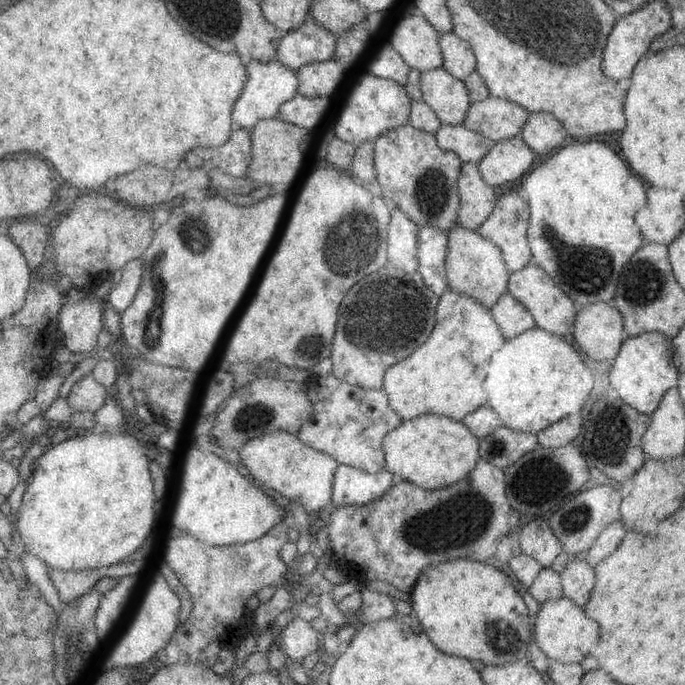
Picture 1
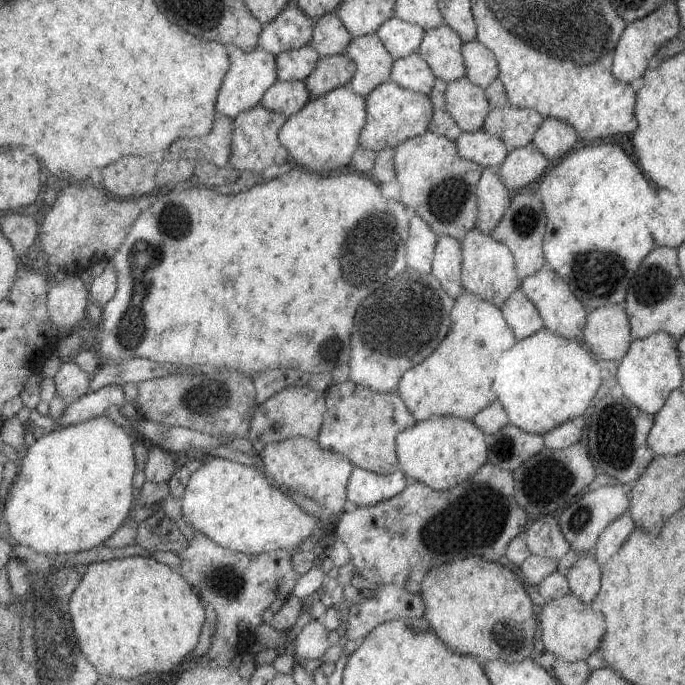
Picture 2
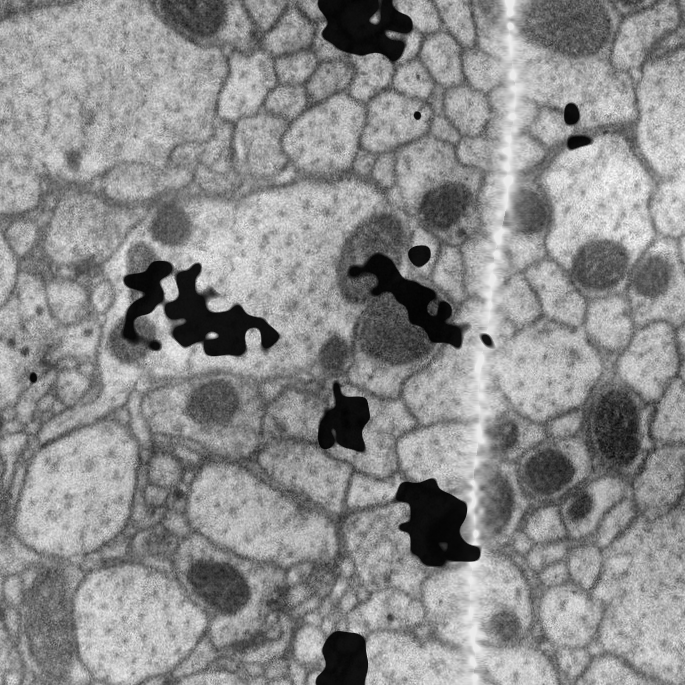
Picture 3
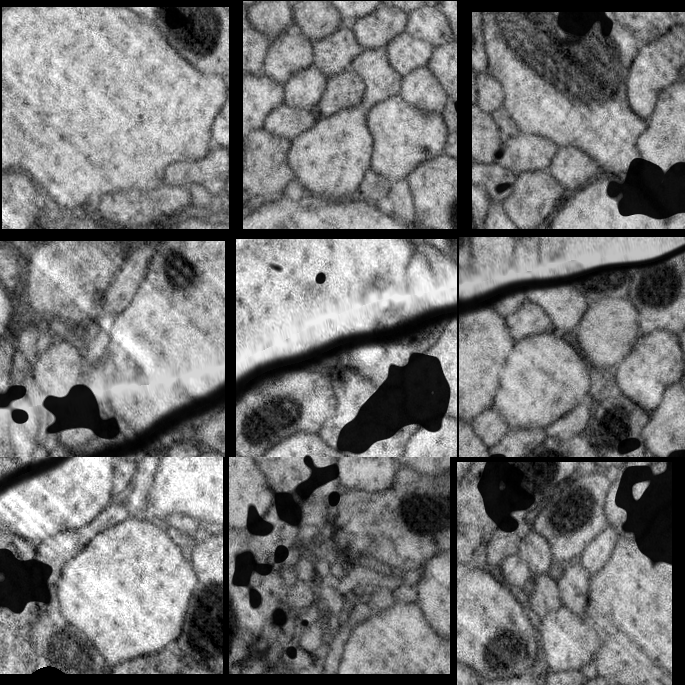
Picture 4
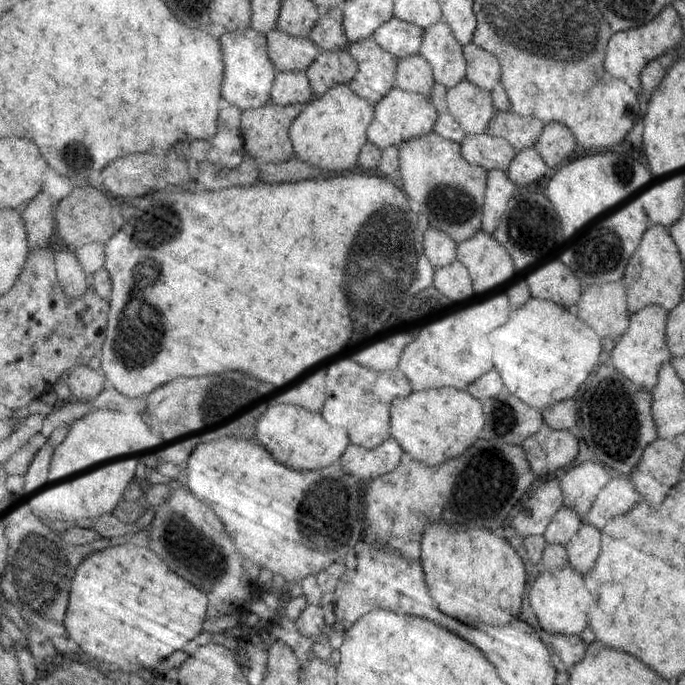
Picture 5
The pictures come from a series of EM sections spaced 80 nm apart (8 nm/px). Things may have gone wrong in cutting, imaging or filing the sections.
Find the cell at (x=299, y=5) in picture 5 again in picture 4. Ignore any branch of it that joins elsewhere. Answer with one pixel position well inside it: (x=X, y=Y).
(x=286, y=55)

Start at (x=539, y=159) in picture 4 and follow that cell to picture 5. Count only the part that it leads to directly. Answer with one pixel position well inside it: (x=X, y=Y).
(x=521, y=134)

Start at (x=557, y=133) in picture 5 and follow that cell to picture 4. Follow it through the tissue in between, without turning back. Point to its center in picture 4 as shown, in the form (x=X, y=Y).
(x=572, y=168)

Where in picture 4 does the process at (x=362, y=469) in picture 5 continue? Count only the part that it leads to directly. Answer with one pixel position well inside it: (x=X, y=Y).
(x=354, y=471)

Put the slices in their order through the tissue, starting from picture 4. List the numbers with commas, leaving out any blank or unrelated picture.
4, 1, 2, 3, 5

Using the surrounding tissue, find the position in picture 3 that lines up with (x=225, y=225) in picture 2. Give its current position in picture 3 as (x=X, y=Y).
(x=225, y=233)

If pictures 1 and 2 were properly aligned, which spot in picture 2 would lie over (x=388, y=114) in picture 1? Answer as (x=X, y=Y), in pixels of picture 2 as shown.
(x=412, y=125)

